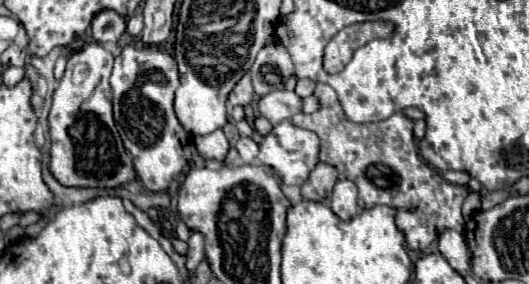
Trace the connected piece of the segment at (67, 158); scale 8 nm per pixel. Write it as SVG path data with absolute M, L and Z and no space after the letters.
M85 44L81 52L69 56L67 70L53 94L53 106L47 116L51 136L49 170L63 186L111 190L137 180L131 154L125 150L113 120L113 92L109 82L113 63L113 54L101 44Z

